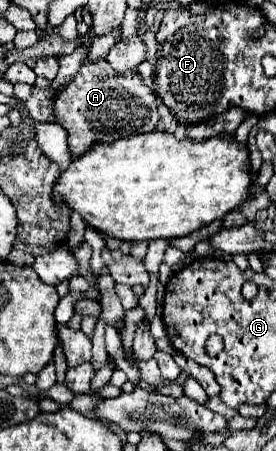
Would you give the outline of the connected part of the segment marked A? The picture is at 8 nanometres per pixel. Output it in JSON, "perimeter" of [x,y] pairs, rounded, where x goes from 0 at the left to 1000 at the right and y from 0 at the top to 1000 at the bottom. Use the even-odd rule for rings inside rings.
{"perimeter":[[[380,129],[330,137],[301,133],[286,160],[199,217],[199,257],[250,293],[257,346],[293,346],[337,319],[402,315],[475,297],[554,293],[576,266],[569,222],[554,200],[489,160],[409,160]]]}

